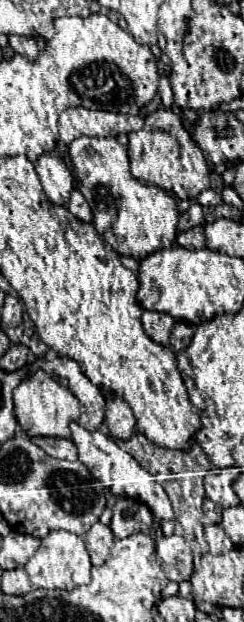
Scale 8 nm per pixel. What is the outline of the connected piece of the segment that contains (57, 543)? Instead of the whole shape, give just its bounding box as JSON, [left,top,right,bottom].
[25,530,91,590]

